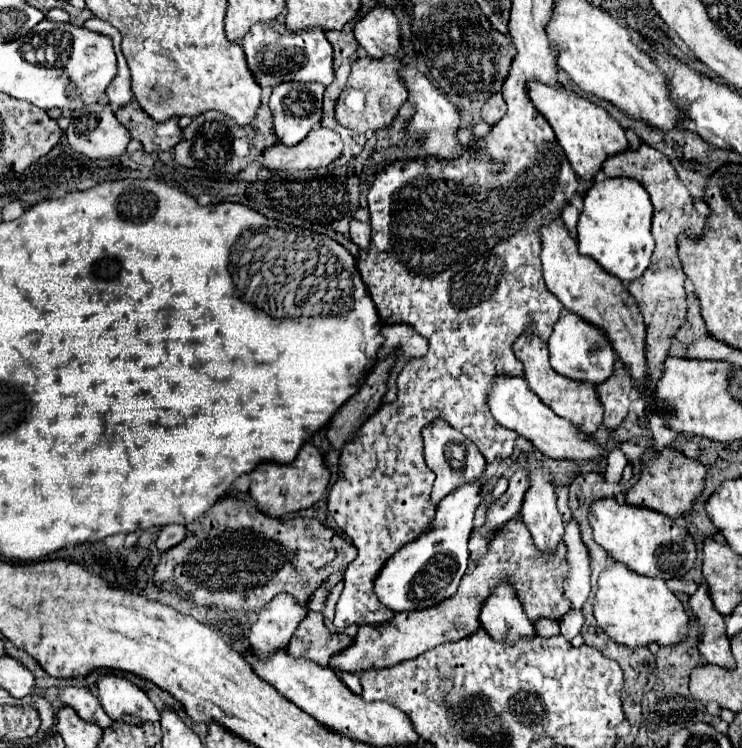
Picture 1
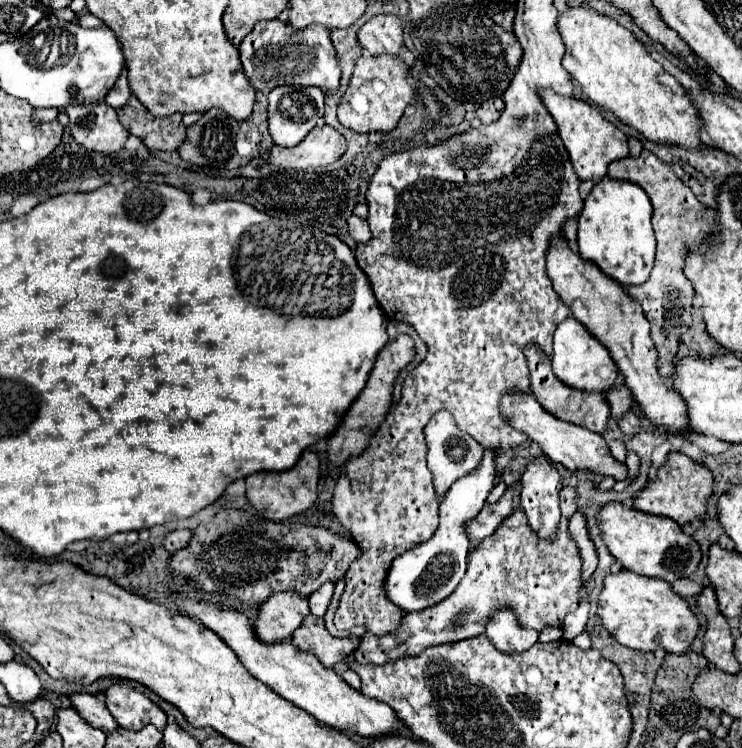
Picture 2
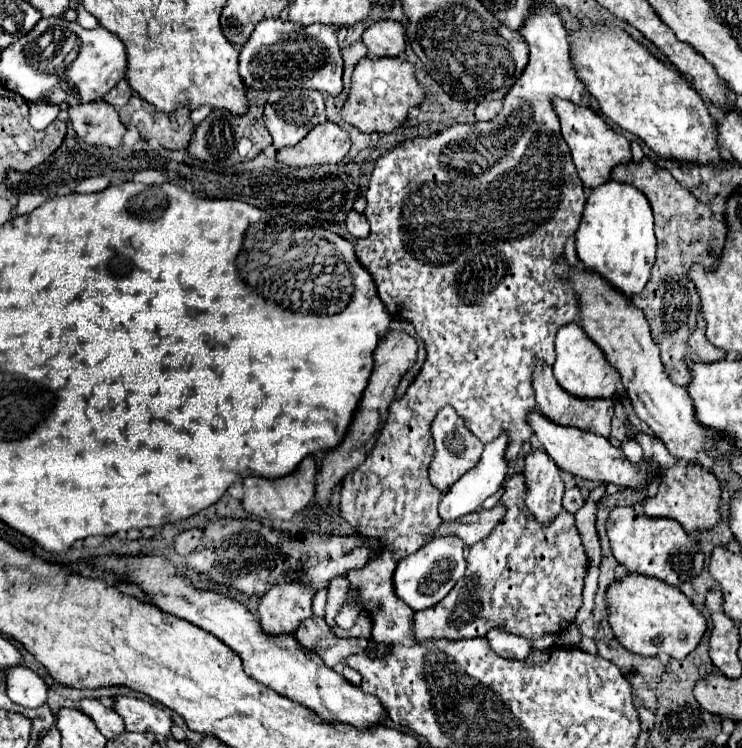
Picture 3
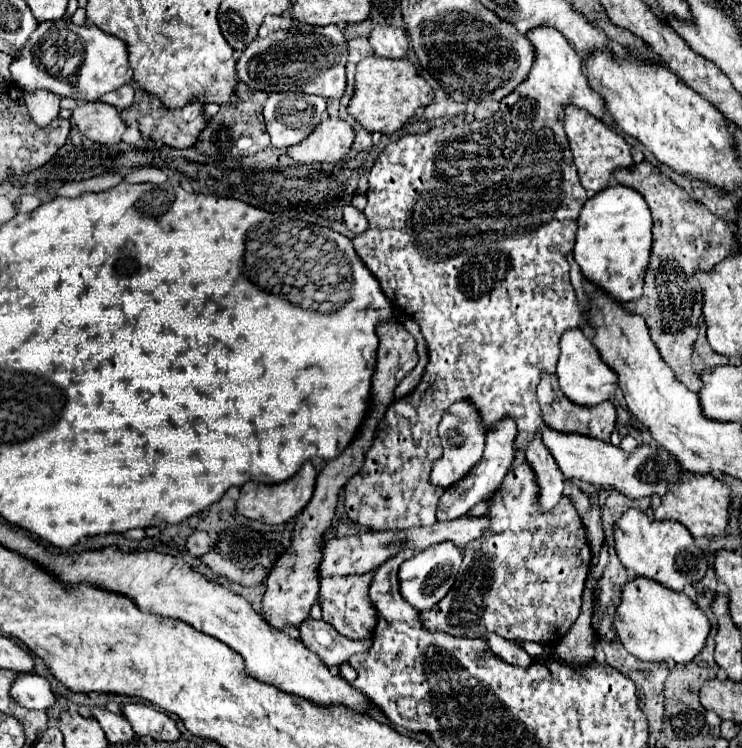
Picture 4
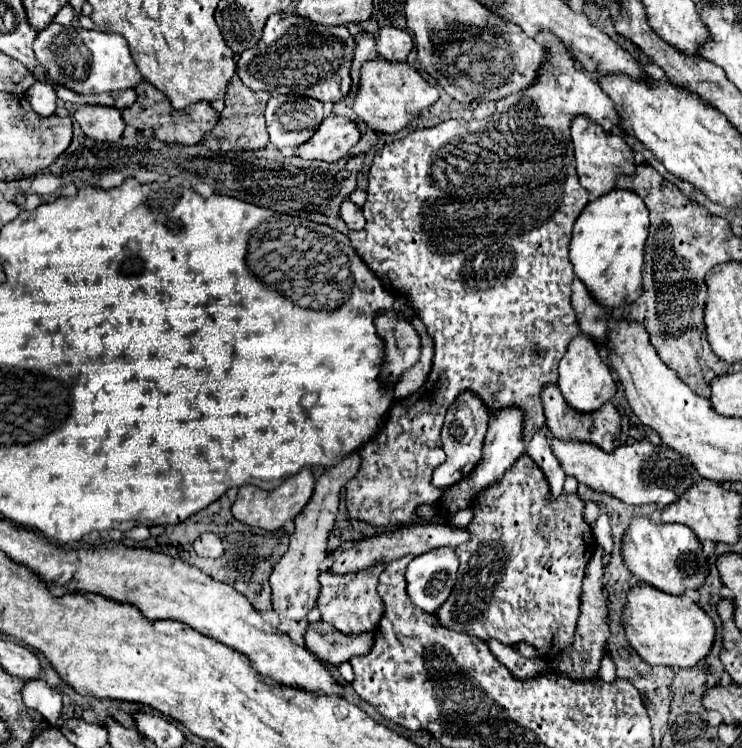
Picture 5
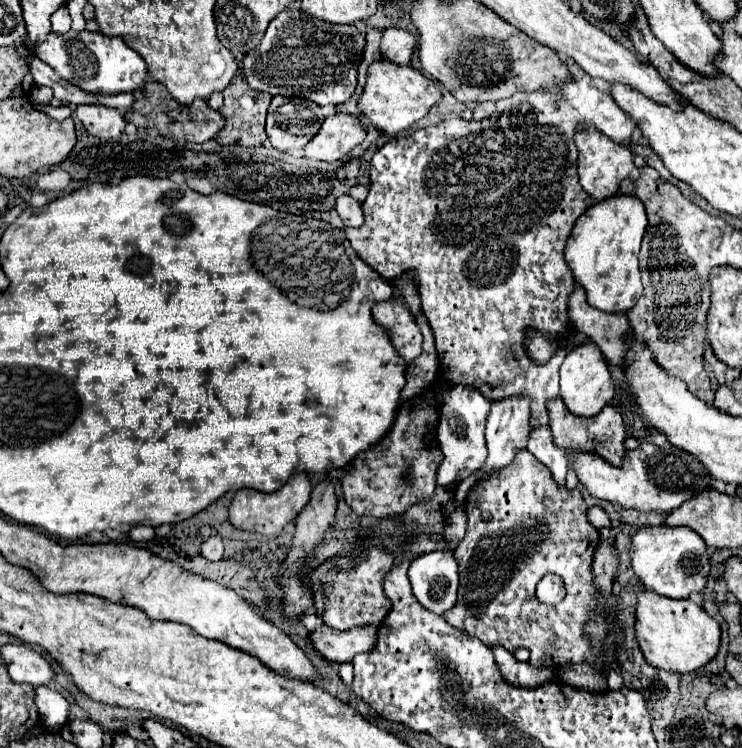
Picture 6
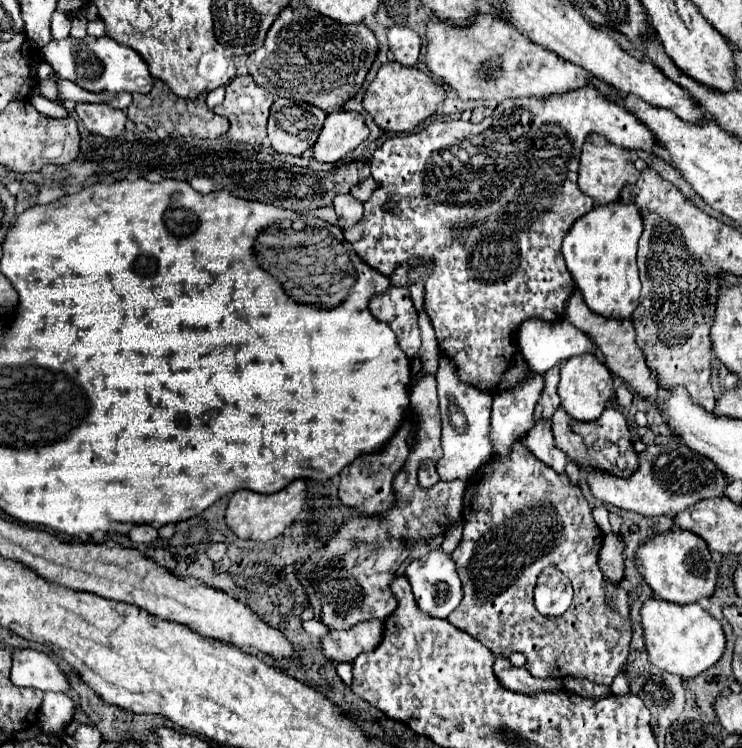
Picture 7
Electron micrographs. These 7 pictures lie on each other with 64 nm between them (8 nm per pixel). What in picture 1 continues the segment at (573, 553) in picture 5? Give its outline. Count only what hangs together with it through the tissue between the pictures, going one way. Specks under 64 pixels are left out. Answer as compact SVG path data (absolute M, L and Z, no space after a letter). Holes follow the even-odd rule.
M514 518L498 530L498 534L488 544L488 552L476 562L474 570L462 578L460 588L454 596L442 600L440 604L428 610L400 612L392 618L392 622L380 628L360 626L352 648L346 648L340 656L334 656L330 666L340 668L344 672L386 668L404 660L412 660L442 642L454 642L470 636L480 628L480 608L484 600L502 580L508 580L514 586L516 596L522 602L522 608L530 622L536 622L538 618L562 620L562 616L570 610L570 600L564 596L566 576L568 576L566 544L560 542L552 554L542 552L534 546L526 524Z

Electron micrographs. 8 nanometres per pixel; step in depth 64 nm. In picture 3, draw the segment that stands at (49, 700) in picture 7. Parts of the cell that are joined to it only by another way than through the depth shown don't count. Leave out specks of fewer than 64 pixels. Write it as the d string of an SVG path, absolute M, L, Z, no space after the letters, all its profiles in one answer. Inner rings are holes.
M10 668L8 670L8 696L24 708L38 708L48 700L48 684L34 670Z

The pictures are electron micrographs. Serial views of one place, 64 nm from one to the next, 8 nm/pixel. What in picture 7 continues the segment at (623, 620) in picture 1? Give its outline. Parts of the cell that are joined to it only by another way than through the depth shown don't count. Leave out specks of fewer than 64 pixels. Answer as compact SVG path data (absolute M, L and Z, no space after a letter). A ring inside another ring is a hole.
M652 598L644 602L640 614L648 660L660 670L676 674L680 678L696 678L722 658L726 648L722 624L714 616L710 616L700 604L678 606L668 604L660 598Z

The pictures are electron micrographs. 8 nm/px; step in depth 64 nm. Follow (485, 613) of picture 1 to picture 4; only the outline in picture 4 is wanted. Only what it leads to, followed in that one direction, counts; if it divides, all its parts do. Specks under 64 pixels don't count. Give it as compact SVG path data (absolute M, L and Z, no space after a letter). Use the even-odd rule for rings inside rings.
M488 636L486 642L488 642L490 650L492 650L498 658L506 660L506 662L512 664L512 666L528 668L528 666L532 664L532 658L530 658L530 656L516 644L516 642L504 640L504 638L500 638L500 636Z

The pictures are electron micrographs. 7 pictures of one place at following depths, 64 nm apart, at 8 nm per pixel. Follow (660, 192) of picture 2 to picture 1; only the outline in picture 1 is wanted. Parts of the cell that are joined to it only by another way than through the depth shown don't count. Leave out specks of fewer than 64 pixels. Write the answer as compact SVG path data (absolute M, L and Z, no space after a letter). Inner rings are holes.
M642 144L636 152L622 152L622 154L608 158L602 170L608 178L632 178L640 182L650 194L650 200L654 204L652 236L656 240L656 248L652 254L652 264L640 280L630 282L628 292L640 304L644 322L648 326L646 328L648 368L650 368L652 382L654 380L658 382L658 378L664 374L664 362L670 356L672 338L676 336L676 332L686 320L686 290L684 290L686 276L682 272L682 264L678 258L678 236L686 234L688 238L694 238L694 240L700 238L706 226L706 218L696 212L694 198L690 196L688 188L684 188L672 164L668 164L668 158L662 152L648 148L646 144Z

